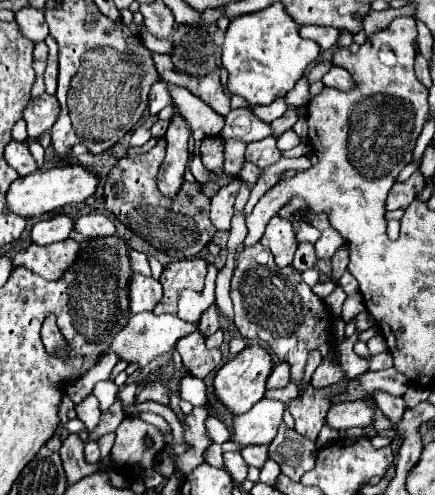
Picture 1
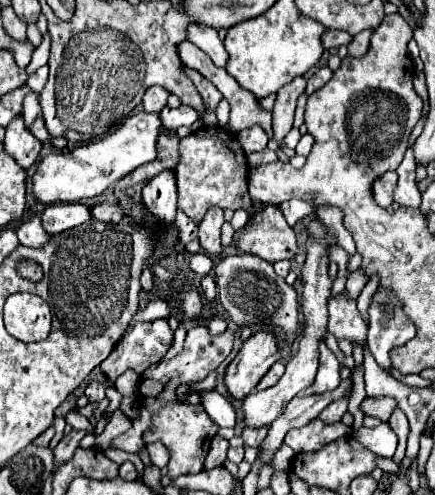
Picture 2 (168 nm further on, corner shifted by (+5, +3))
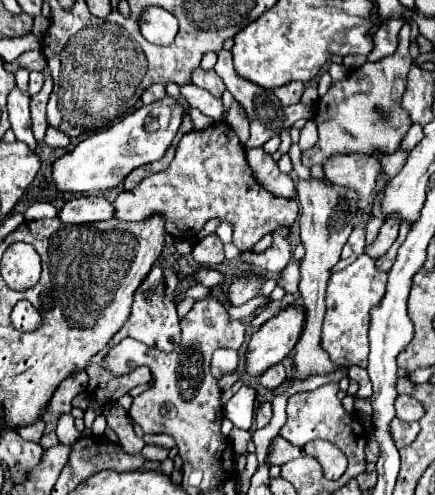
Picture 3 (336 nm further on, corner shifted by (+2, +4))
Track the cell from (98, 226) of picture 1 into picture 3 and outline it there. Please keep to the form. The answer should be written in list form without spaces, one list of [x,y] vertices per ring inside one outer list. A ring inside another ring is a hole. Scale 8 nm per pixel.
[[[216,122],[206,130],[184,134],[172,164],[164,172],[144,178],[134,190],[118,194],[114,206],[116,218],[126,222],[138,222],[152,214],[160,214],[166,232],[178,240],[192,240],[208,220],[218,218],[232,224],[236,246],[242,252],[252,250],[262,236],[278,226],[294,224],[298,216],[294,200],[278,198],[254,180],[246,162],[246,150],[226,122]]]

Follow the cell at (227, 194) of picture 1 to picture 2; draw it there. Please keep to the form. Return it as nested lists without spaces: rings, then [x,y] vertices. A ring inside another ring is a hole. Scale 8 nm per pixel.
[[[211,207],[205,213],[205,219],[199,223],[199,241],[207,253],[221,253],[221,225],[225,223],[223,209]]]

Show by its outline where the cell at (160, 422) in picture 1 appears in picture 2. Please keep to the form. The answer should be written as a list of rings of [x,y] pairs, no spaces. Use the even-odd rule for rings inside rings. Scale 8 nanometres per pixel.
[[[197,325],[193,329],[187,331],[187,339],[183,345],[183,351],[169,359],[169,361],[161,361],[151,365],[141,379],[139,391],[141,391],[141,407],[149,409],[151,413],[155,413],[155,421],[153,425],[145,431],[143,439],[147,443],[151,441],[161,441],[169,453],[169,477],[175,479],[177,475],[187,475],[187,473],[199,473],[203,469],[203,461],[209,453],[209,445],[211,439],[217,433],[217,425],[209,419],[209,415],[205,413],[205,409],[201,405],[189,405],[189,403],[179,403],[175,389],[179,385],[189,385],[189,383],[197,383],[201,379],[205,379],[211,371],[215,371],[219,367],[219,363],[231,353],[233,349],[233,331],[225,331],[217,337],[211,337],[207,331],[207,325]]]

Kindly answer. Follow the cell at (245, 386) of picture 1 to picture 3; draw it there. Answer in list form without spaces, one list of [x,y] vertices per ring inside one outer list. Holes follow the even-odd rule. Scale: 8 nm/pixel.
[[[288,306],[262,324],[248,344],[246,372],[260,376],[272,364],[282,362],[296,346],[304,328],[304,308]]]

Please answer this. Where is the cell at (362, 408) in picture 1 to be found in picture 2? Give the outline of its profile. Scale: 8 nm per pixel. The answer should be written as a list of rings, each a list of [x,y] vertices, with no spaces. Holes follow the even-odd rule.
[[[365,397],[361,403],[361,411],[363,415],[371,415],[371,417],[379,417],[381,421],[387,421],[395,405],[397,403],[391,397]]]

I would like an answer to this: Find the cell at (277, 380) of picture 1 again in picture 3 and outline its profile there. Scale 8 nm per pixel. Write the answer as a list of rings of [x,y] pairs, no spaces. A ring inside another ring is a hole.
[[[282,364],[270,366],[270,368],[260,376],[260,384],[262,384],[264,388],[268,388],[268,390],[278,388],[284,380],[286,380],[286,372],[284,372],[284,366],[282,366]]]

